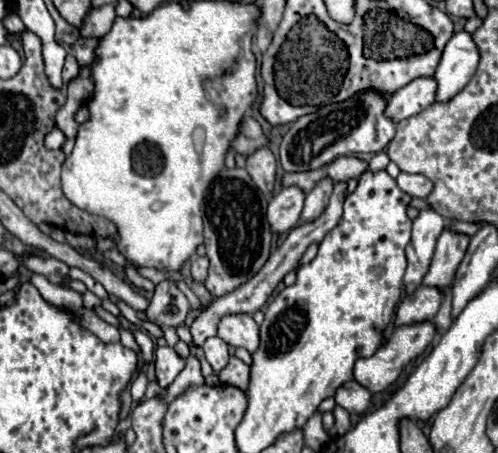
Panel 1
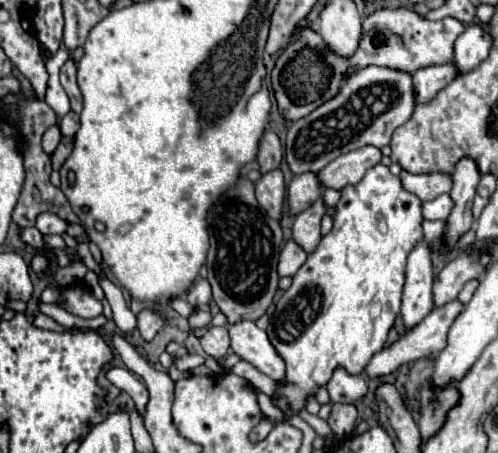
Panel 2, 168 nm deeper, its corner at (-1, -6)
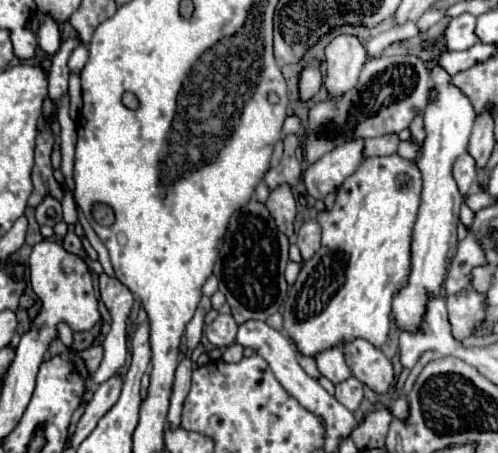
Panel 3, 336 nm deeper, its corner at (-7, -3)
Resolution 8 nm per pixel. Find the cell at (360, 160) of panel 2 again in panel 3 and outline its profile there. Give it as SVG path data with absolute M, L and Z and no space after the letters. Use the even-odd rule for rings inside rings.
M397 134L367 138L363 156L389 156L389 154L397 152L397 146L399 146L399 136Z

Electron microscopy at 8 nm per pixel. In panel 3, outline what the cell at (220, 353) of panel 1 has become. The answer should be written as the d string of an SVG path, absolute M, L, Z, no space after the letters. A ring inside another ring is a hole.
M219 314L213 324L205 326L205 336L217 348L227 348L235 342L237 336L237 322L231 314Z

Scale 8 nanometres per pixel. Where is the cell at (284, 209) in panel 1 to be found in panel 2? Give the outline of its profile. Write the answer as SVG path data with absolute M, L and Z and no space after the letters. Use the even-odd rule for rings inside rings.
M315 173L309 175L295 175L287 187L287 205L289 215L295 217L307 207L311 207L321 197L321 185L317 183Z

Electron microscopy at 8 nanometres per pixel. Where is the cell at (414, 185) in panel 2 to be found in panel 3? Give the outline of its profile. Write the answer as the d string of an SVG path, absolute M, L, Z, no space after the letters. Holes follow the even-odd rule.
M469 152L461 154L455 160L455 164L453 164L453 176L455 176L455 182L457 182L461 194L467 194L467 192L473 190L473 184L477 180L477 166L475 166L475 160L471 158Z

